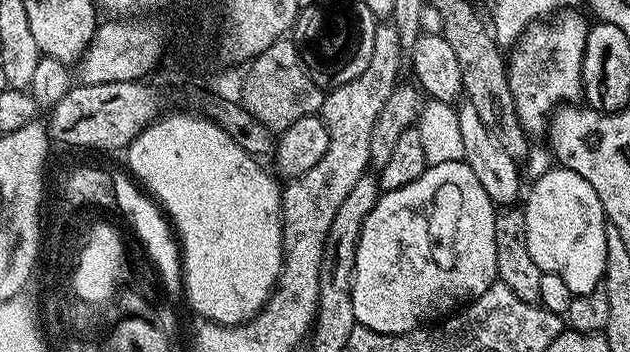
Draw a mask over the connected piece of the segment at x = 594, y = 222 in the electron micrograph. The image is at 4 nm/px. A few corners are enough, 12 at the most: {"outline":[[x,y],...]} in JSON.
{"outline":[[552,168],[525,194],[529,256],[596,293],[607,228],[593,184]]}

